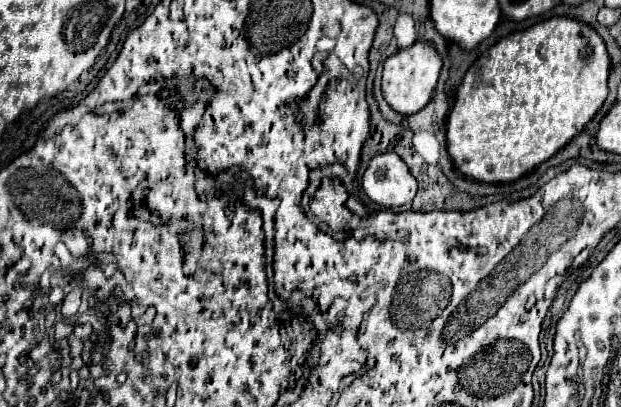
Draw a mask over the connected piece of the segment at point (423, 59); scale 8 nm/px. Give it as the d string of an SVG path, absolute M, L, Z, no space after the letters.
M415 42L411 48L403 48L389 56L383 64L383 96L389 102L389 106L401 114L415 114L423 110L437 86L439 74L441 74L441 58L437 50L427 42Z

